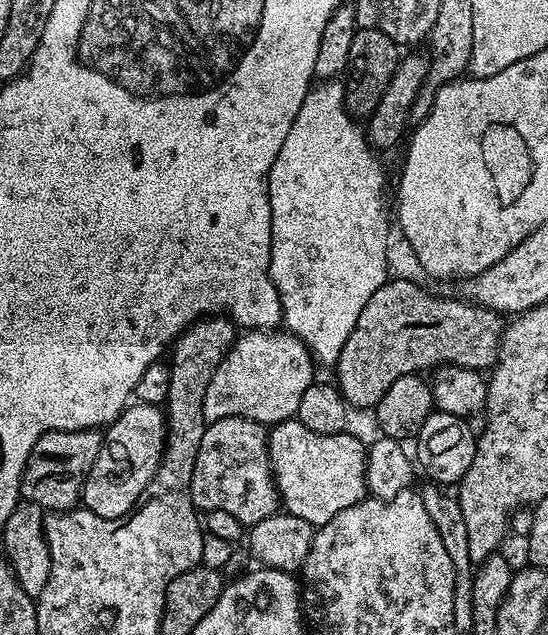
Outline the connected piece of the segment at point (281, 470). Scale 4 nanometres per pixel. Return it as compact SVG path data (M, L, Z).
M300 421L277 422L268 430L268 459L283 509L302 517L314 528L325 526L338 512L364 501L368 485L365 466L368 452L351 432L318 435Z

